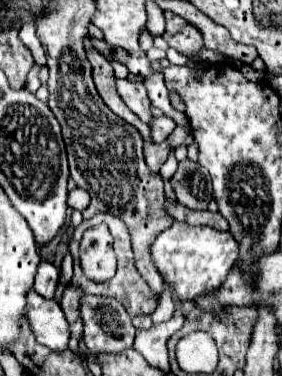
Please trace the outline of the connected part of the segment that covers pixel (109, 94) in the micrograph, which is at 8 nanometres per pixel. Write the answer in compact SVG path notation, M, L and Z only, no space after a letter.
M85 38L83 44L85 44L85 50L87 50L87 58L93 64L93 80L95 80L95 86L97 86L99 96L103 98L103 102L119 118L123 118L127 124L135 126L139 130L143 142L151 142L151 128L143 126L143 122L139 122L139 118L135 118L135 114L131 114L131 110L127 110L127 106L123 106L123 100L119 98L117 88L115 88L115 76L113 76L111 62L103 54L99 54L99 50L95 50L95 46L91 44L89 38Z

